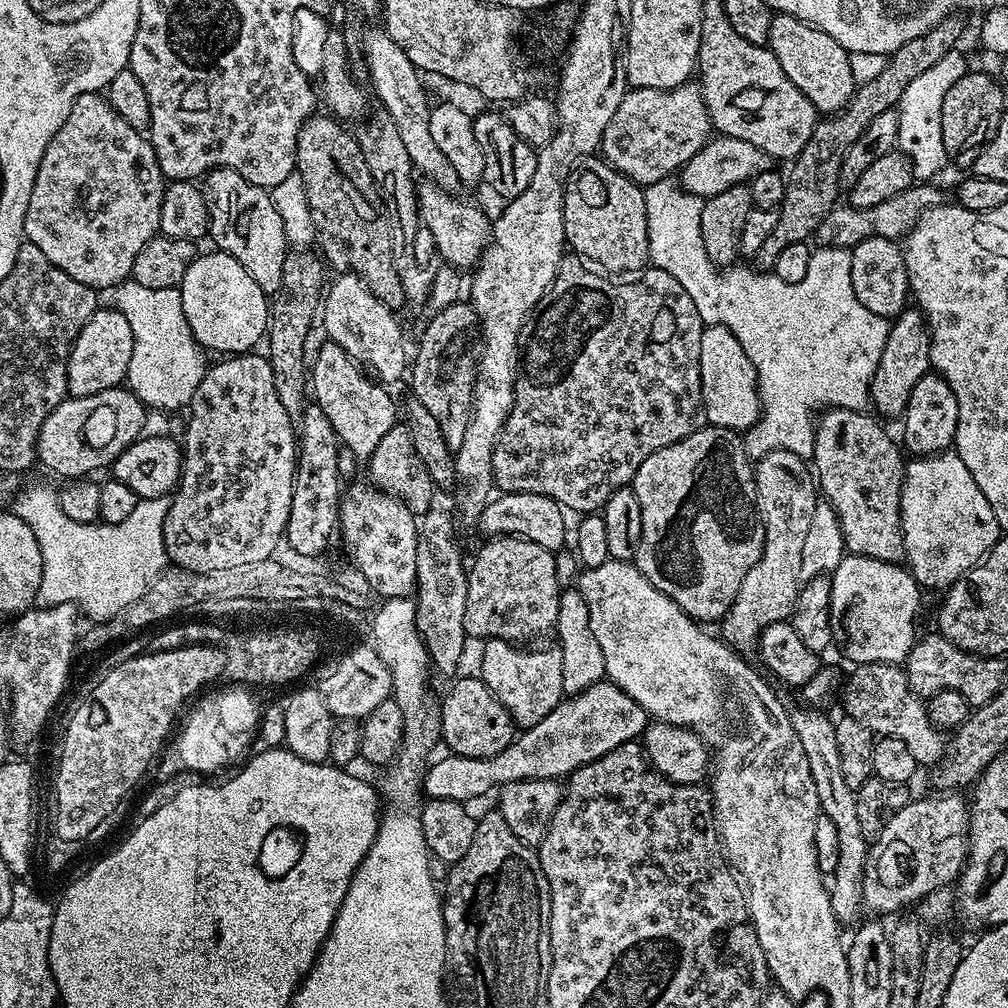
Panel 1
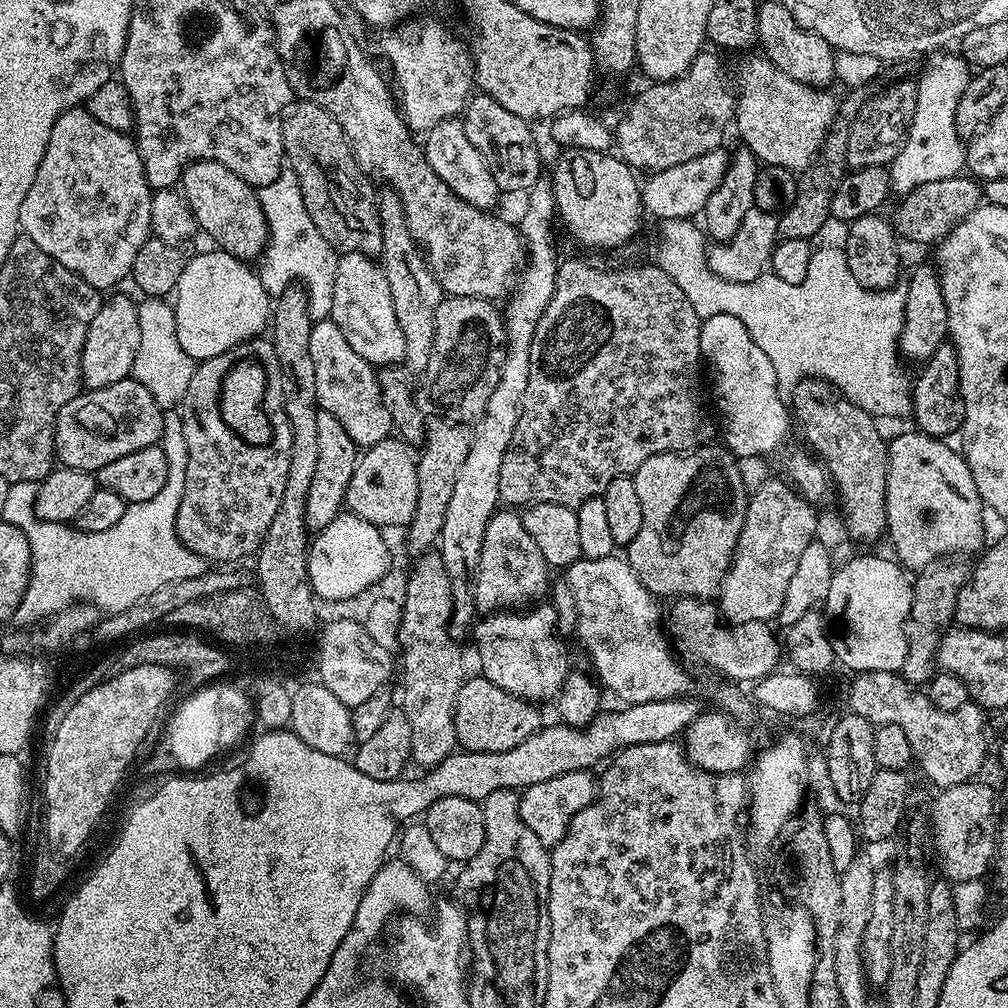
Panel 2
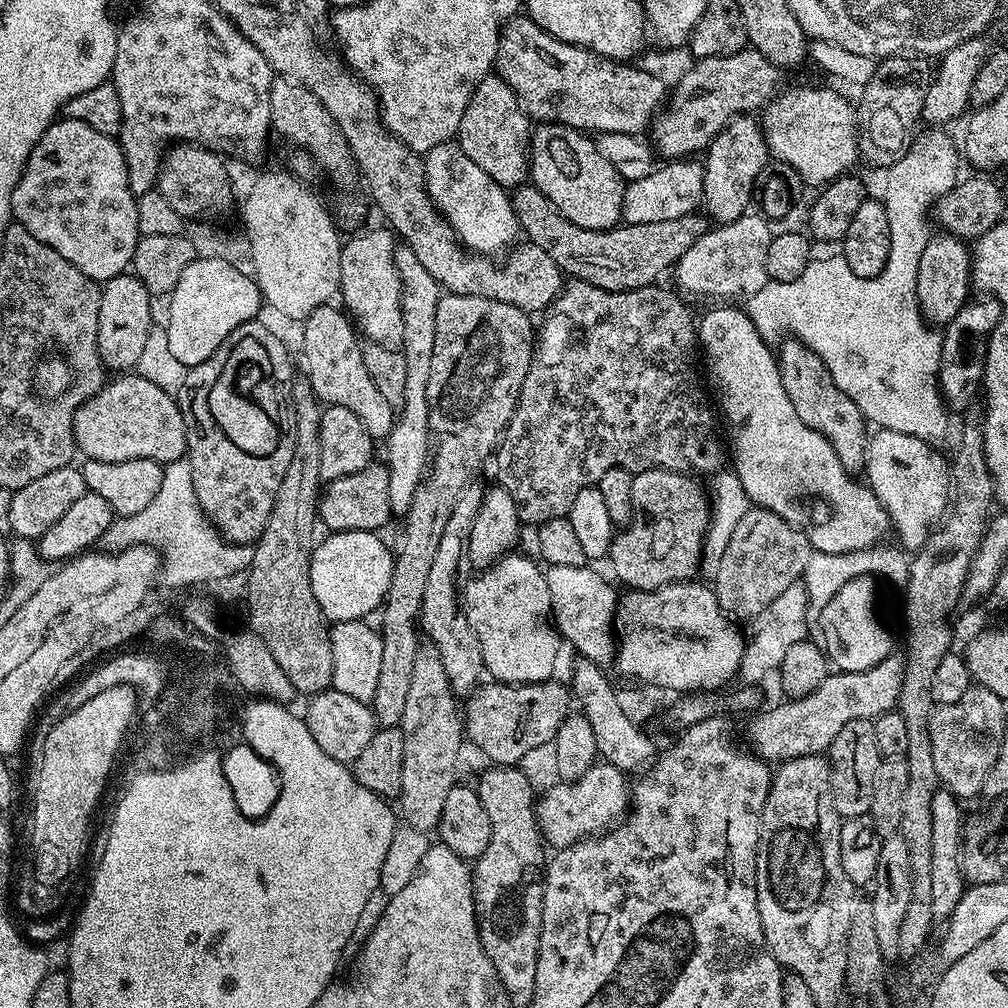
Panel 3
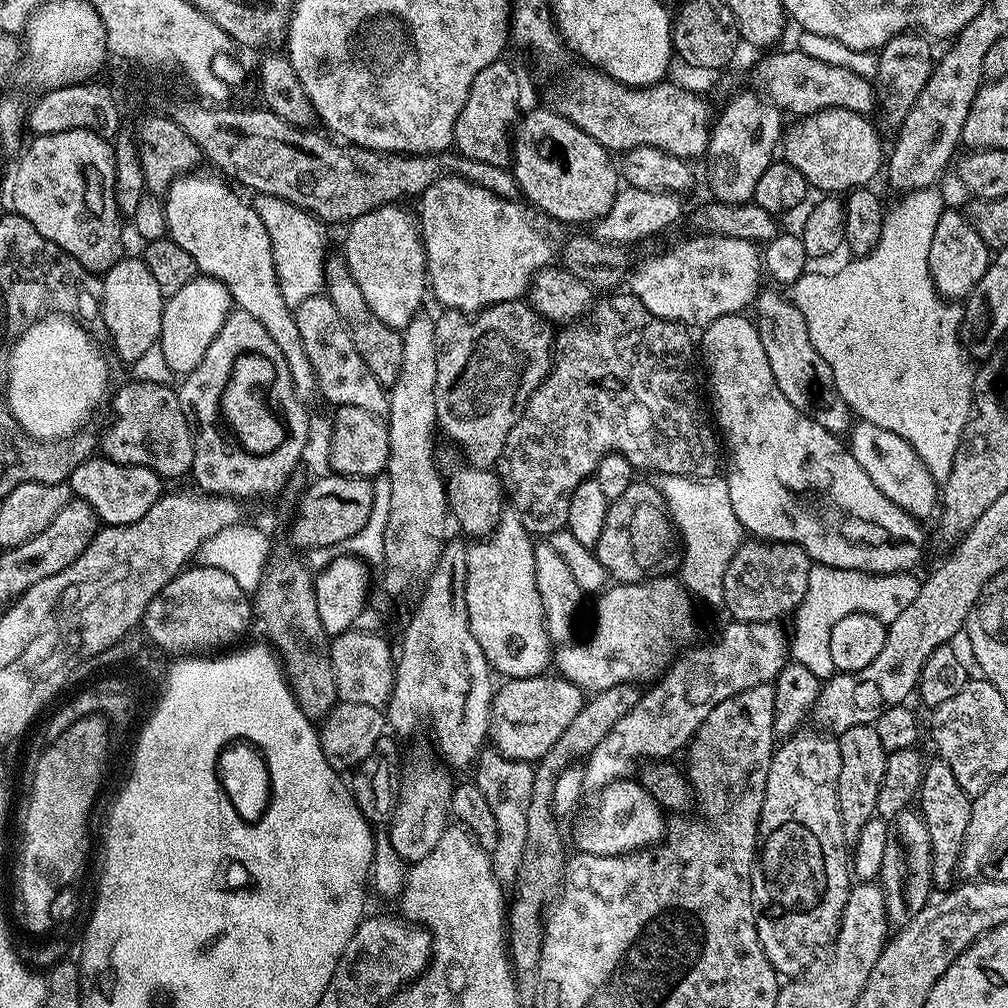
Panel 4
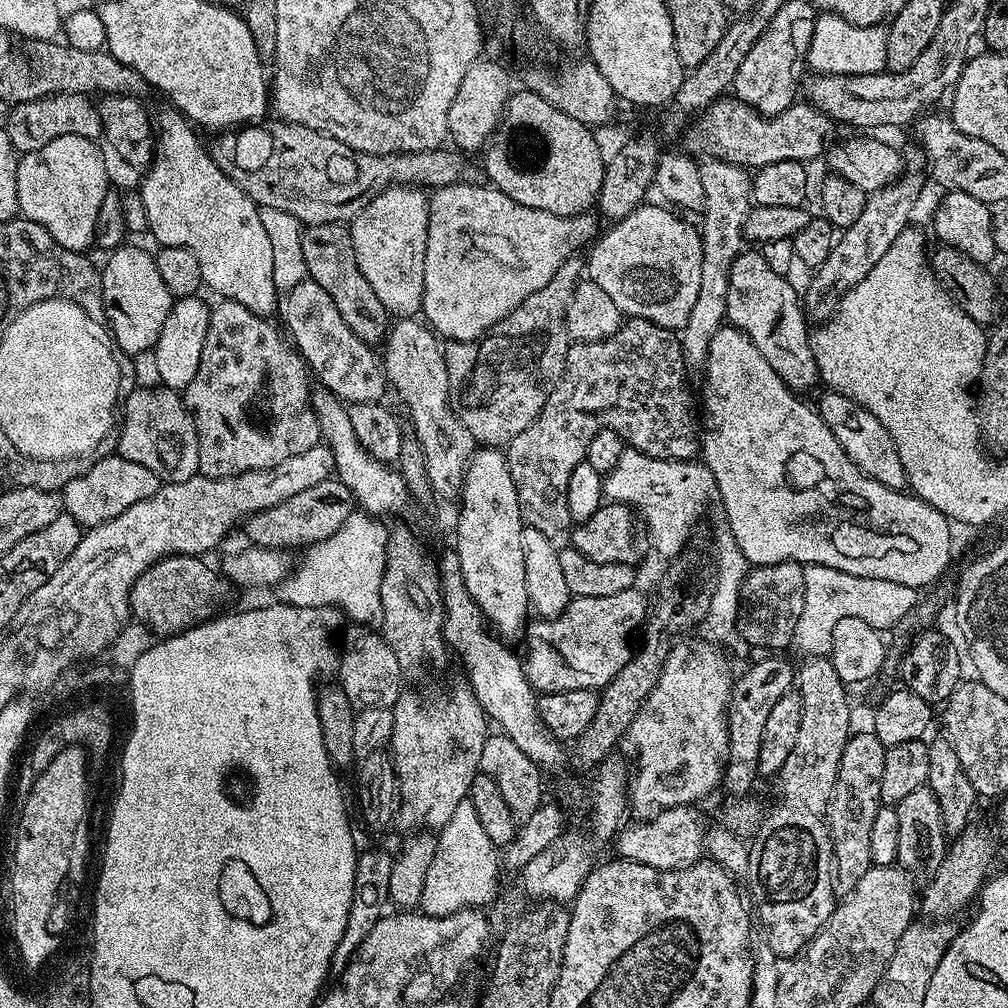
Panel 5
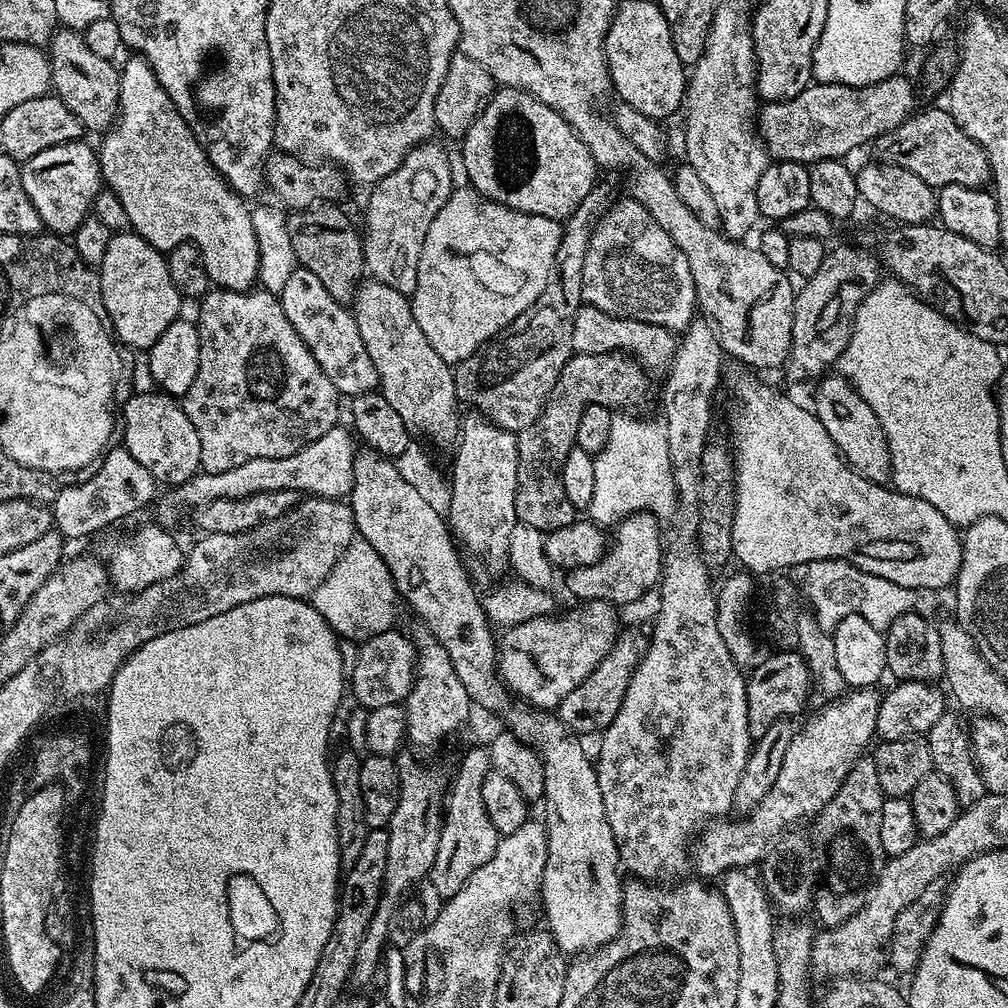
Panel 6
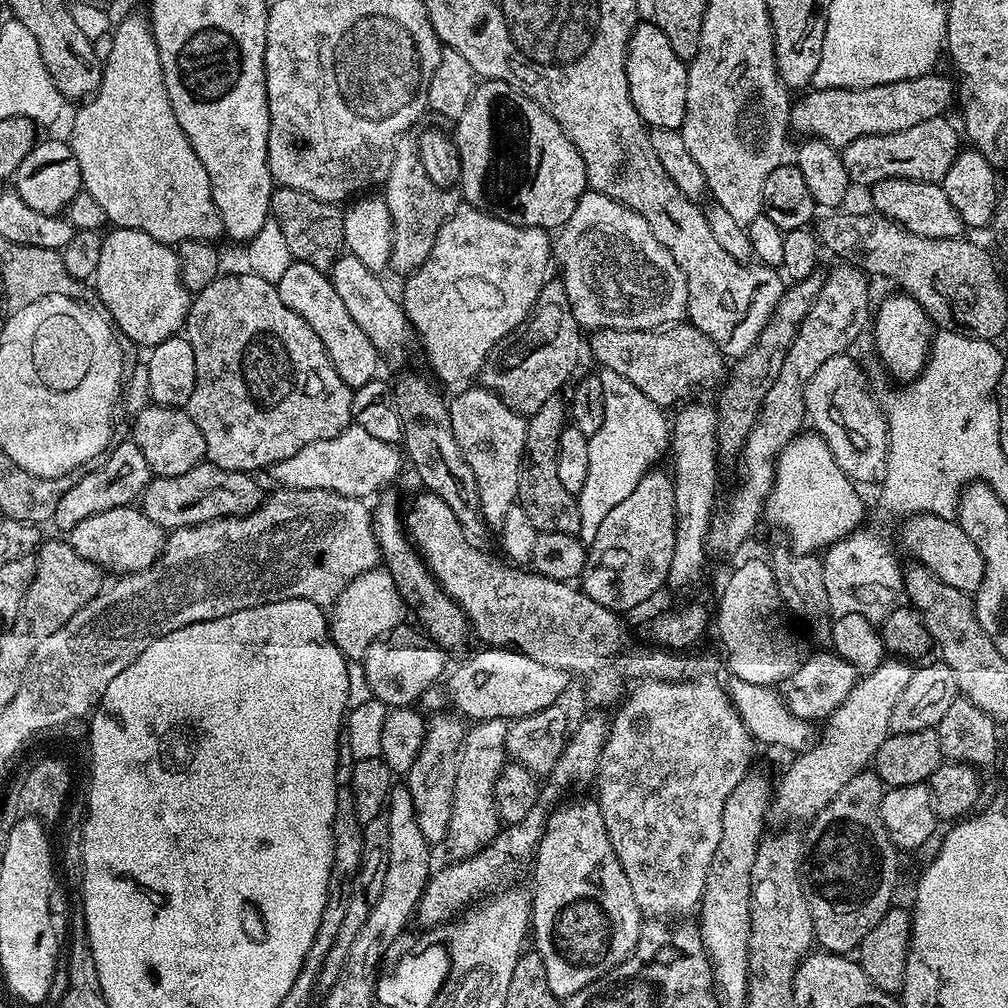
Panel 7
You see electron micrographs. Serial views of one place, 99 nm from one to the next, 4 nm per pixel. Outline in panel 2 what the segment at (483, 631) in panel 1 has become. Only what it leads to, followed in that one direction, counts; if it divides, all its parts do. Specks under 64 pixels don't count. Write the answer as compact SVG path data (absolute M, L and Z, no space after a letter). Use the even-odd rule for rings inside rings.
M497 510L490 522L486 522L482 554L470 580L472 596L476 599L476 608L480 614L512 610L517 606L528 606L539 601L543 597L540 595L548 588L548 575L550 569L542 558L542 550L538 550L538 542L534 542L530 534L526 534L526 526L522 526L520 521L520 512Z

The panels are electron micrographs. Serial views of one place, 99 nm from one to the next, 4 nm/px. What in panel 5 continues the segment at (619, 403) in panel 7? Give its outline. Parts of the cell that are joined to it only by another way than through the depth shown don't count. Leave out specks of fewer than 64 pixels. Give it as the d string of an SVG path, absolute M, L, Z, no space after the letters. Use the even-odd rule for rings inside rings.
M626 448L619 456L614 470L608 472L604 479L604 496L611 503L625 504L634 509L646 524L646 532L651 546L666 560L679 557L685 546L688 536L697 522L704 505L716 492L716 479L713 478L709 468L702 462L690 460L666 460L656 459L650 455L644 455L636 449Z

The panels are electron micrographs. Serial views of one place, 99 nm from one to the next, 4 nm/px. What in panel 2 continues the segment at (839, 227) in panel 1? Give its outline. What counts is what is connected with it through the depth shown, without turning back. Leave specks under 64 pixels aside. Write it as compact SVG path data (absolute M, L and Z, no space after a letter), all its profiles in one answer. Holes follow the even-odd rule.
M961 174L950 178L938 178L934 182L926 182L912 192L903 193L899 197L900 205L896 213L890 216L892 227L901 241L909 240L912 244L935 245L944 239L958 222L965 220L968 215L982 203L982 188L971 175Z

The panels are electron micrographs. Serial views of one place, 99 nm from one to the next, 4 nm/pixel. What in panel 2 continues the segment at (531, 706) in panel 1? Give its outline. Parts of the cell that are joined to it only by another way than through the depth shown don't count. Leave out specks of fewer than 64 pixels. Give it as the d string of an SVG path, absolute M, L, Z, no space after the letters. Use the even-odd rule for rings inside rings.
M544 603L527 610L497 610L485 615L476 628L479 675L494 682L494 686L533 702L555 698L570 671L564 640L556 633L556 612Z

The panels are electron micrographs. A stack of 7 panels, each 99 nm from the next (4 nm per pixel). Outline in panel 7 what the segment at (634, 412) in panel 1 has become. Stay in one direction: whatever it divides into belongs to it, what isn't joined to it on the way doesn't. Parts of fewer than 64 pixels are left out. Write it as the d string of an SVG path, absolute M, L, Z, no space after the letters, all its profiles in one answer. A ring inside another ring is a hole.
M559 395L551 396L533 416L527 417L528 433L524 450L526 458L520 463L518 474L518 507L526 510L526 518L534 522L537 532L557 532L577 535L579 530L579 502L577 497L558 478L558 442L566 426L566 404Z

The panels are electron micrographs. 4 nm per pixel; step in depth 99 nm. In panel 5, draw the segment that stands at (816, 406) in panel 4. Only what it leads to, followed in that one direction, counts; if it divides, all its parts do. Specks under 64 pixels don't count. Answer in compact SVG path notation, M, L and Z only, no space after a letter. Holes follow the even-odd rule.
M745 250L734 262L728 275L728 296L726 298L726 320L731 327L745 332L758 346L758 351L782 378L784 385L797 394L804 394L807 388L821 383L820 371L814 358L809 317L802 303L801 293L791 284L791 279L774 274L766 266L763 251Z

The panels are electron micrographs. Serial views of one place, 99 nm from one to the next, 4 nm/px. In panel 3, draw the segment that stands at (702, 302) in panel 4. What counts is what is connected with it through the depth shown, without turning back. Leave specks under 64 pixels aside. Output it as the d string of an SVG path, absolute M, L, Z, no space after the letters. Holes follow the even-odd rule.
M745 214L729 224L709 227L708 232L702 234L702 238L698 238L698 242L694 242L694 246L690 246L690 250L686 250L686 254L682 254L682 258L677 262L674 269L677 284L675 287L681 293L689 292L692 296L713 296L716 299L713 301L716 302L736 302L739 301L736 300L739 296L747 298L758 294L758 290L762 290L762 286L769 282L766 274L766 254L770 251L773 235L773 225L759 214Z

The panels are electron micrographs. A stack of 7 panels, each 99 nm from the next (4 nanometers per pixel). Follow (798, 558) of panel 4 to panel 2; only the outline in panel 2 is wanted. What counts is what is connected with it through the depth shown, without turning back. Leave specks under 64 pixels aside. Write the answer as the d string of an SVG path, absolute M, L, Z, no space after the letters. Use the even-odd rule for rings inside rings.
M769 478L758 491L748 497L748 509L742 526L740 545L732 555L732 565L724 575L718 593L718 611L727 623L771 621L779 617L782 598L786 598L786 586L790 586L790 578L794 574L794 569L798 567L798 558L802 555L802 550L806 550L806 546L813 543L817 509L809 504L791 483L781 480Z

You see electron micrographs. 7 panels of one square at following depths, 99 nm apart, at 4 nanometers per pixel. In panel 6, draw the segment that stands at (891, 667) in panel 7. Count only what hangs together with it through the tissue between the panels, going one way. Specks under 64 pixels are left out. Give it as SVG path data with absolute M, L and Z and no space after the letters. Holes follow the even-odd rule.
M875 687L845 691L843 696L827 703L817 716L805 722L804 729L801 732L799 729L792 737L790 750L786 750L786 758L782 758L782 770L778 770L778 778L774 778L770 794L766 794L766 798L762 798L762 802L758 802L758 806L743 818L736 818L740 820L717 818L695 837L690 848L690 864L691 867L692 864L696 867L697 877L720 878L732 868L751 869L753 867L751 864L759 865L776 841L796 826L799 820L804 820L807 816L809 818L819 816L820 811L830 802L830 798L838 794L838 786L846 782L846 774L850 774L852 767L862 759L873 743L881 698L881 693L876 691Z

